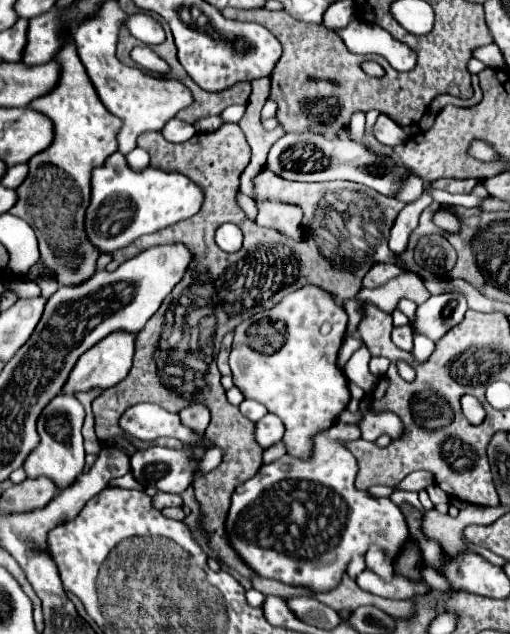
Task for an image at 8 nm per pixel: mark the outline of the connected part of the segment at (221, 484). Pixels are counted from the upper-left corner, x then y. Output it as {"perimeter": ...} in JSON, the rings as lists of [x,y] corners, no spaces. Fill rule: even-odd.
{"perimeter":[[[225,123],[214,132],[197,132],[195,137],[179,145],[167,143],[163,137],[155,133],[143,133],[137,139],[137,145],[151,155],[151,165],[155,169],[179,171],[185,177],[189,177],[193,183],[197,183],[205,195],[205,201],[199,213],[193,215],[191,219],[179,221],[171,227],[165,227],[163,231],[137,239],[131,247],[113,253],[113,261],[107,265],[107,269],[113,271],[127,259],[155,245],[183,243],[193,253],[193,263],[189,263],[183,279],[165,297],[165,301],[161,303],[157,313],[147,321],[143,331],[137,333],[135,357],[129,375],[115,387],[105,389],[97,399],[93,399],[97,437],[101,443],[107,443],[113,437],[124,436],[137,450],[144,450],[149,445],[181,449],[183,443],[175,438],[159,438],[150,443],[132,438],[121,431],[117,421],[125,413],[125,409],[143,401],[161,405],[171,413],[179,413],[181,409],[193,403],[207,405],[211,411],[211,425],[207,429],[207,437],[215,447],[223,451],[223,461],[215,471],[207,473],[205,477],[193,483],[195,499],[199,503],[199,513],[201,513],[199,529],[205,533],[209,549],[217,553],[217,559],[221,563],[239,571],[243,577],[255,577],[253,571],[247,571],[247,567],[243,567],[243,561],[235,555],[235,551],[227,547],[227,537],[223,535],[223,517],[227,515],[227,507],[235,487],[239,483],[245,483],[247,479],[251,479],[251,475],[259,471],[263,449],[255,443],[251,435],[253,421],[241,415],[239,407],[227,401],[225,389],[219,383],[221,375],[217,369],[217,355],[219,355],[221,339],[251,313],[263,311],[265,307],[277,303],[283,295],[307,283],[321,287],[321,279],[323,279],[325,291],[335,295],[335,299],[343,301],[349,299],[351,295],[357,295],[357,291],[361,289],[361,281],[369,271],[369,263],[393,263],[401,269],[419,271],[419,267],[415,267],[413,263],[413,245],[419,239],[419,235],[433,233],[433,225],[435,225],[433,215],[439,211],[439,205],[431,203],[429,207],[423,209],[419,227],[411,233],[405,253],[395,255],[387,247],[387,239],[389,239],[389,229],[397,213],[405,207],[405,203],[391,197],[379,197],[379,201],[373,201],[379,205],[363,209],[361,215],[351,215],[353,211],[347,209],[347,219],[345,219],[345,213],[341,213],[343,207],[349,207],[351,203],[367,203],[367,191],[371,189],[350,182],[345,187],[345,181],[335,181],[335,183],[285,181],[273,175],[273,171],[263,169],[253,177],[255,199],[293,203],[303,209],[301,243],[291,243],[291,239],[287,239],[279,231],[275,231],[275,239],[267,243],[267,231],[257,227],[257,223],[249,221],[235,201],[235,193],[239,189],[239,175],[247,165],[247,159],[251,157],[251,149],[238,124]],[[307,201],[311,201],[311,207],[303,204]],[[227,221],[235,223],[245,235],[243,247],[237,253],[223,253],[213,241],[215,229]]]}

